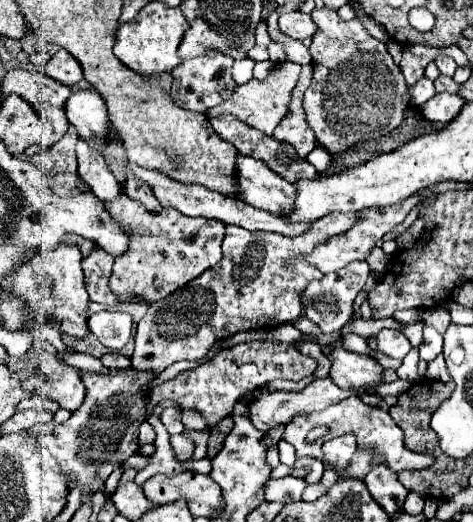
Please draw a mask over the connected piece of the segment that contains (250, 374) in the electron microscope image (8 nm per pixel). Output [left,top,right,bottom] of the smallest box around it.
[149,340,315,424]

